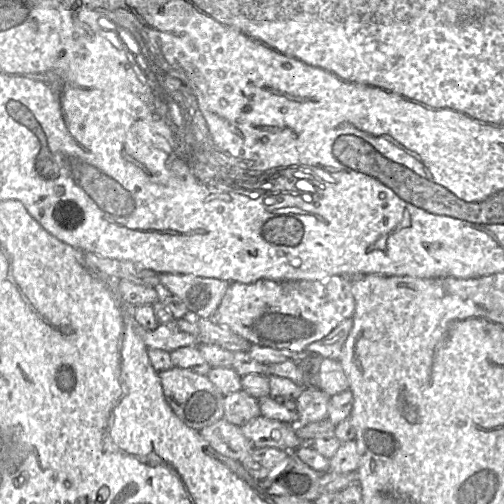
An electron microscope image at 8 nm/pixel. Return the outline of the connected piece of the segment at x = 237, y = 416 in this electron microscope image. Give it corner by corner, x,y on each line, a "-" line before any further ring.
240,390
225,395
223,419
239,427
261,416
259,401

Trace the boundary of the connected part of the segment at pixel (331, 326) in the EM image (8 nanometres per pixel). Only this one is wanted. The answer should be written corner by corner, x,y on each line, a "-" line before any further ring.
331,276
323,280
232,282
212,319
251,344
294,352
307,351
313,342
331,333
355,312
353,277

